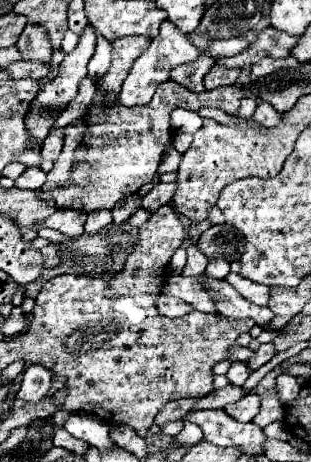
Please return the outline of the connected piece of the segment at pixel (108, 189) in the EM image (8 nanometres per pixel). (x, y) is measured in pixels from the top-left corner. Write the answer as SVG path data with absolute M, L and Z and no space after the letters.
M120 37L112 43L112 63L102 79L96 81L96 93L84 115L86 131L82 135L82 143L88 147L88 153L82 161L72 165L70 183L56 187L52 191L40 193L40 197L48 203L54 203L58 209L76 209L82 213L112 209L116 201L138 193L138 189L152 181L156 169L162 161L162 155L168 147L168 137L172 135L170 113L174 109L198 111L200 107L216 107L230 115L238 113L240 101L244 99L240 85L216 87L212 91L194 93L182 85L176 85L168 79L164 85L156 89L152 103L142 107L124 107L118 103L118 93L126 79L126 73L132 69L136 57L150 45L148 37Z

